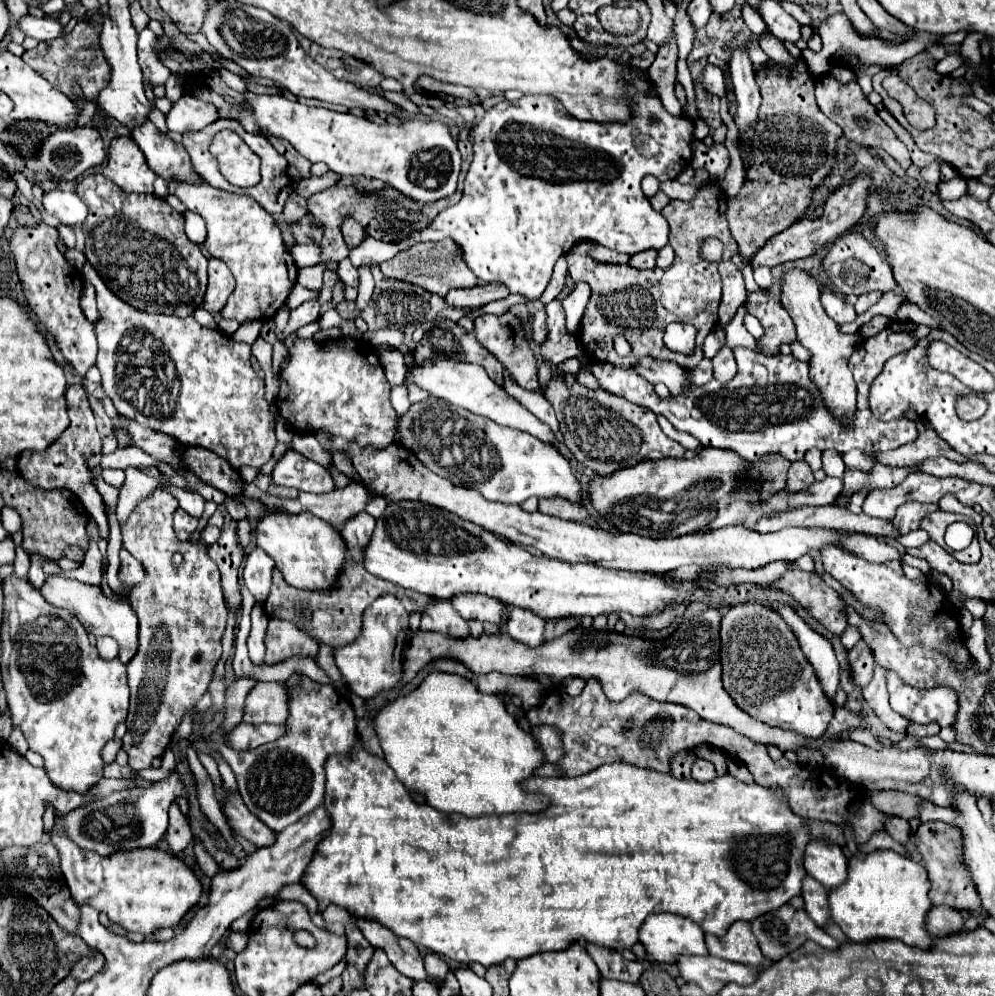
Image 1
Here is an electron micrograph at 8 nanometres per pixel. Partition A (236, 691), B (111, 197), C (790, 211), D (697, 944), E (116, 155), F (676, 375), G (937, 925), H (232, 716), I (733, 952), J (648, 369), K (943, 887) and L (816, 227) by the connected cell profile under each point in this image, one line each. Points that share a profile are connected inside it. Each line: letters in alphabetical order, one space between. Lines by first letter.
A H
B
C
D
E
F J
G
I
K
L

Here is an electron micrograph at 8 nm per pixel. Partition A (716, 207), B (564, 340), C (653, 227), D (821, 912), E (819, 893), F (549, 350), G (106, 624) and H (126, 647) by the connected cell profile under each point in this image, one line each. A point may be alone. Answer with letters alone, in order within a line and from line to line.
A
B F
C
D E
G H

